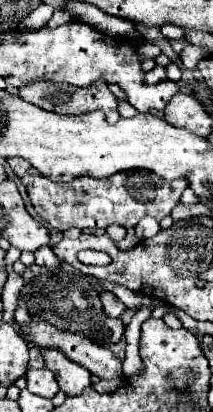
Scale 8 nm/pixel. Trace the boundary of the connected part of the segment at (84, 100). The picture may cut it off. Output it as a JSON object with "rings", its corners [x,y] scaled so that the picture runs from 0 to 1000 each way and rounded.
{"rings":[[[174,194],[127,209],[99,209],[89,233],[183,262],[211,262],[211,267],[268,272],[268,277],[399,277],[399,272],[437,272],[437,267],[484,267],[512,301],[540,301],[568,286],[559,282],[559,243],[521,223],[521,214],[493,194],[455,194],[399,214],[362,214],[333,204],[268,204],[268,199],[230,199],[230,194]]]}

